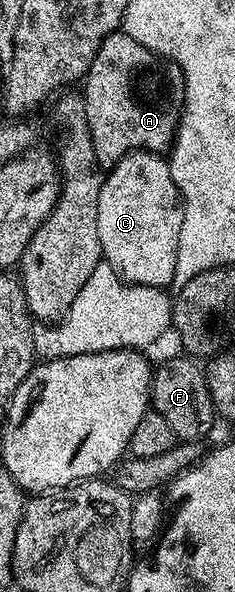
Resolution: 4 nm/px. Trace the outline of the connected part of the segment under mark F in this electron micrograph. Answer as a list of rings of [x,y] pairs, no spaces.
[[[166,358],[155,365],[150,380],[150,401],[152,408],[168,420],[175,439],[183,442],[202,440],[202,437],[214,426],[216,411],[210,389],[206,383],[205,369],[190,358]]]

